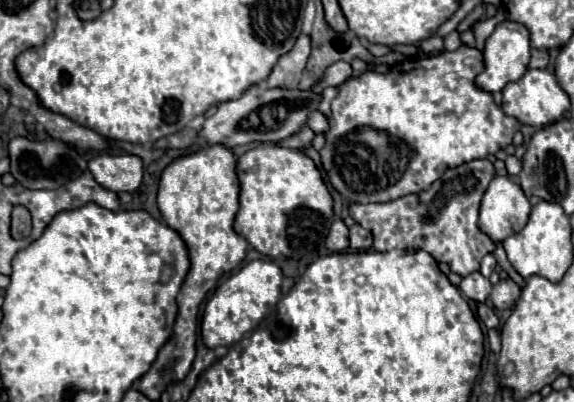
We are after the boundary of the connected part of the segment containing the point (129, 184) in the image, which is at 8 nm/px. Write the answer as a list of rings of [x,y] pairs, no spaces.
[[[99,154],[89,160],[93,178],[113,192],[135,192],[143,178],[143,164],[131,154]]]

